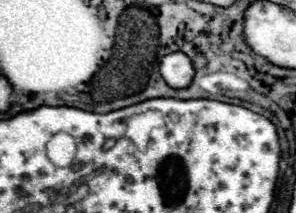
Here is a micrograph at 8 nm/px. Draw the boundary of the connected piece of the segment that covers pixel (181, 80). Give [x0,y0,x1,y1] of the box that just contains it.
[160,53,194,89]

